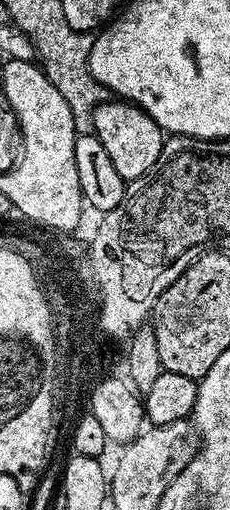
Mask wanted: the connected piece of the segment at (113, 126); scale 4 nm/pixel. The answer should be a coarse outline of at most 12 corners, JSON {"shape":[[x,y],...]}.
{"shape":[[109,98],[92,130],[118,174],[158,162],[164,129],[137,104]]}

